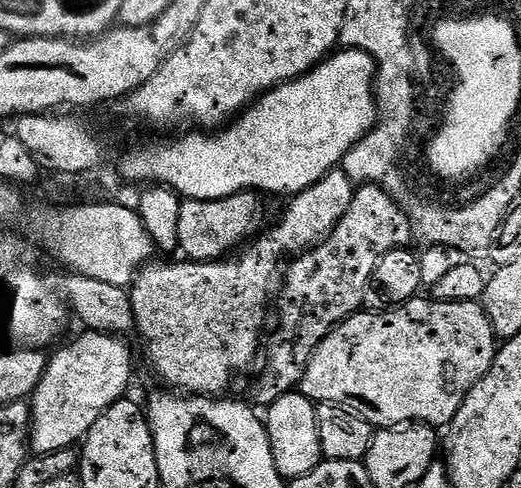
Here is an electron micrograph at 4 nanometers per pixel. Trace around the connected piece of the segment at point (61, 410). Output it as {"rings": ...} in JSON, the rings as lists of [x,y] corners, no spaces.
{"rings":[[[86,330],[83,336],[76,337],[71,344],[63,343],[57,349],[59,352],[49,359],[46,373],[40,378],[40,386],[36,386],[32,397],[29,447],[35,453],[74,448],[75,445],[86,439],[88,430],[92,430],[92,426],[96,426],[96,418],[100,418],[100,414],[104,414],[104,410],[108,410],[108,406],[112,406],[129,393],[126,391],[129,390],[130,379],[134,376],[134,356],[130,353],[129,346],[122,340],[125,339],[118,334]]]}

